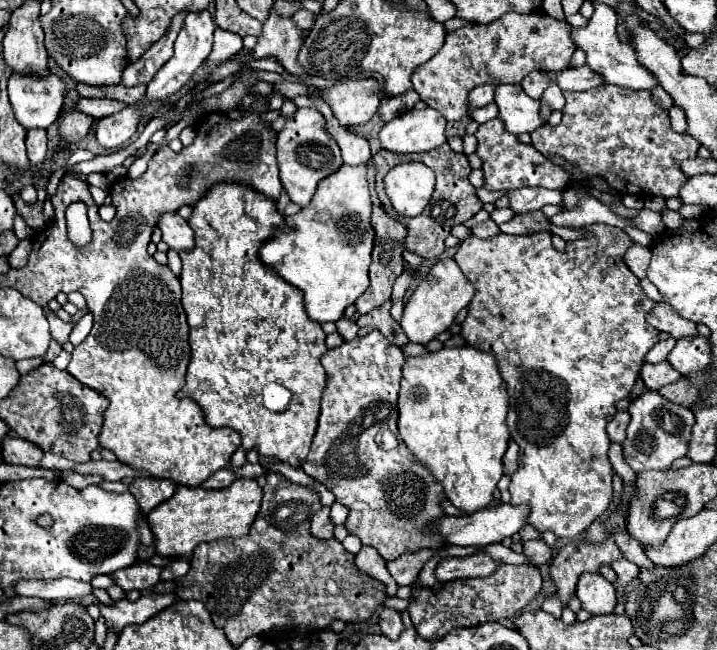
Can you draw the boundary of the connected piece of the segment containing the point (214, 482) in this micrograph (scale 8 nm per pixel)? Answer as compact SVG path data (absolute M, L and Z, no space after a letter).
M222 468L222 470L218 470L218 472L214 472L204 484L202 484L202 488L208 488L208 490L218 490L218 488L228 488L232 482L236 482L238 480L238 476L236 476L236 472L232 472L230 468Z

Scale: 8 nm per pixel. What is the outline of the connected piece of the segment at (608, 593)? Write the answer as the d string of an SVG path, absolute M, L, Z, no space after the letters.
M580 576L576 596L590 616L608 616L616 608L616 588L602 576Z

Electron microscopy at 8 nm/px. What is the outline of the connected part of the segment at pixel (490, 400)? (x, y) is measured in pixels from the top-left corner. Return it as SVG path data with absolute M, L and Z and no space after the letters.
M472 346L442 348L440 352L430 352L426 356L416 356L416 358L408 356L404 366L402 366L402 382L400 382L400 394L398 394L398 434L400 434L402 442L406 444L406 448L412 452L412 456L430 470L430 474L434 476L436 482L442 484L446 498L458 510L462 510L464 514L474 514L474 512L478 512L482 508L488 508L490 502L494 500L492 492L496 490L496 484L498 484L498 480L504 474L504 470L502 470L502 456L504 456L508 440L510 440L510 432L506 428L506 412L508 412L508 394L506 394L506 386L504 386L504 382L500 378L500 372L496 368L494 356L484 354L484 352L480 352L480 350L472 348Z

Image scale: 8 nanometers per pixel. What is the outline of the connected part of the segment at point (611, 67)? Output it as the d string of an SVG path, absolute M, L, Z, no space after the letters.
M594 4L594 14L588 22L588 26L577 27L572 29L572 39L577 48L586 52L586 66L600 74L604 78L606 84L616 84L622 88L630 88L630 90L650 90L656 86L656 80L652 80L652 76L648 76L648 72L644 72L644 68L640 68L638 60L636 60L636 52L632 46L628 46L626 42L622 42L618 38L616 26L618 26L618 16L612 8L604 6L604 4Z

